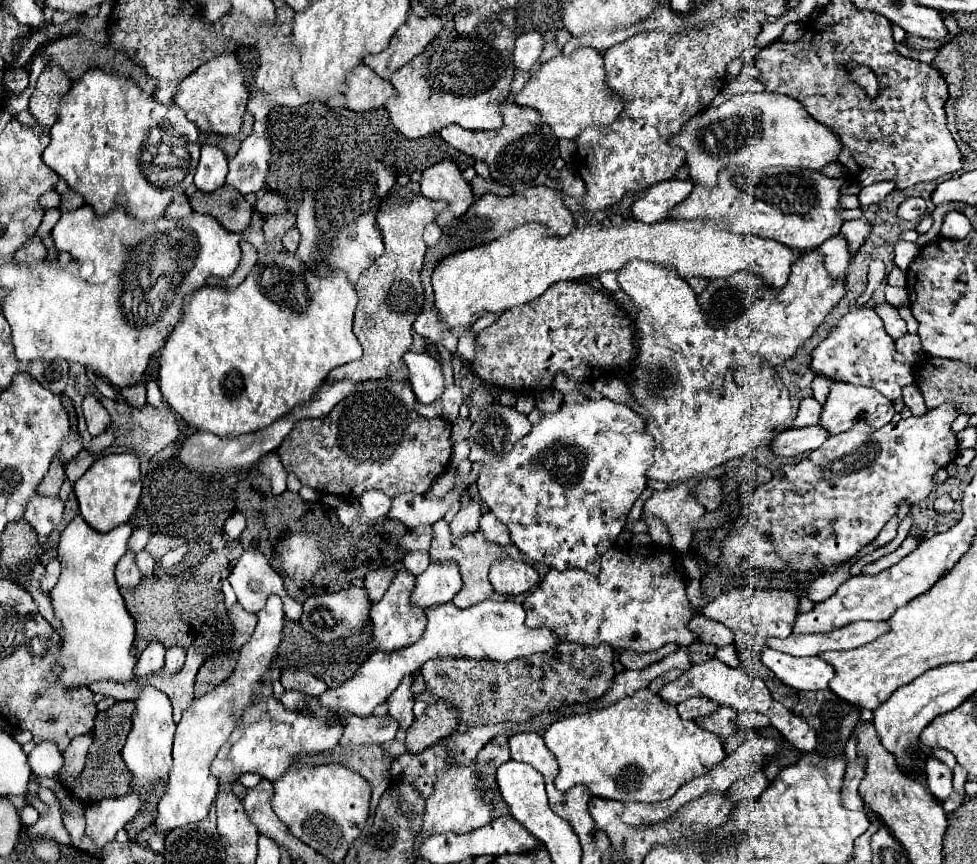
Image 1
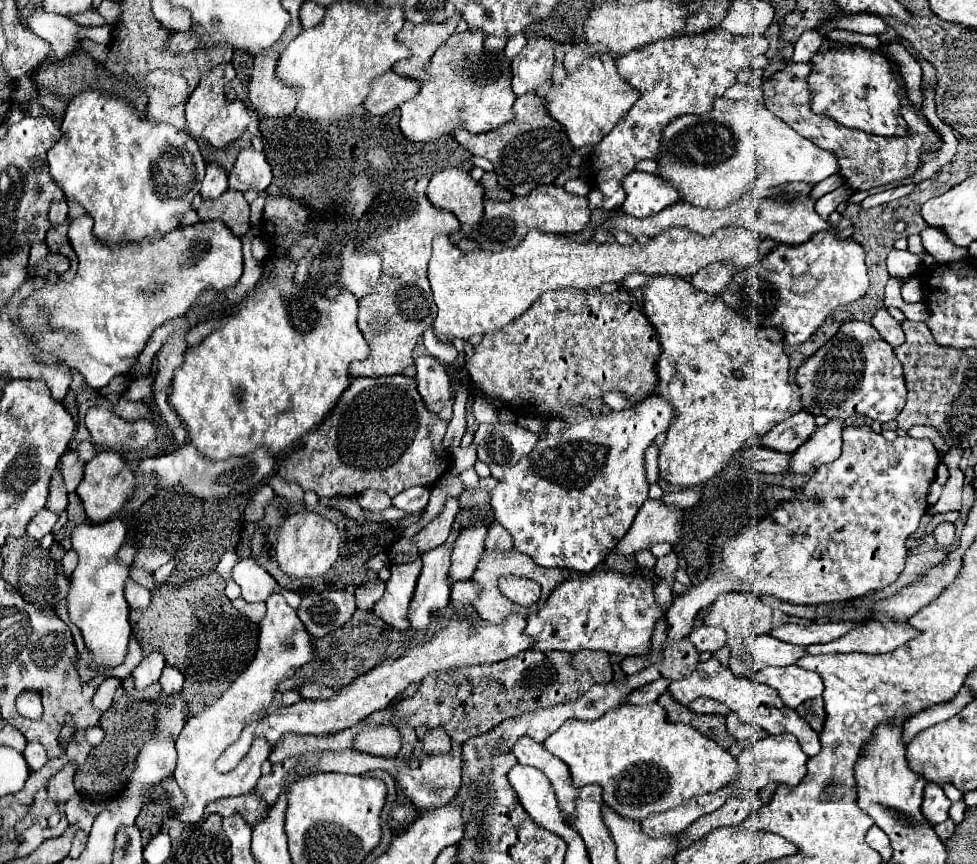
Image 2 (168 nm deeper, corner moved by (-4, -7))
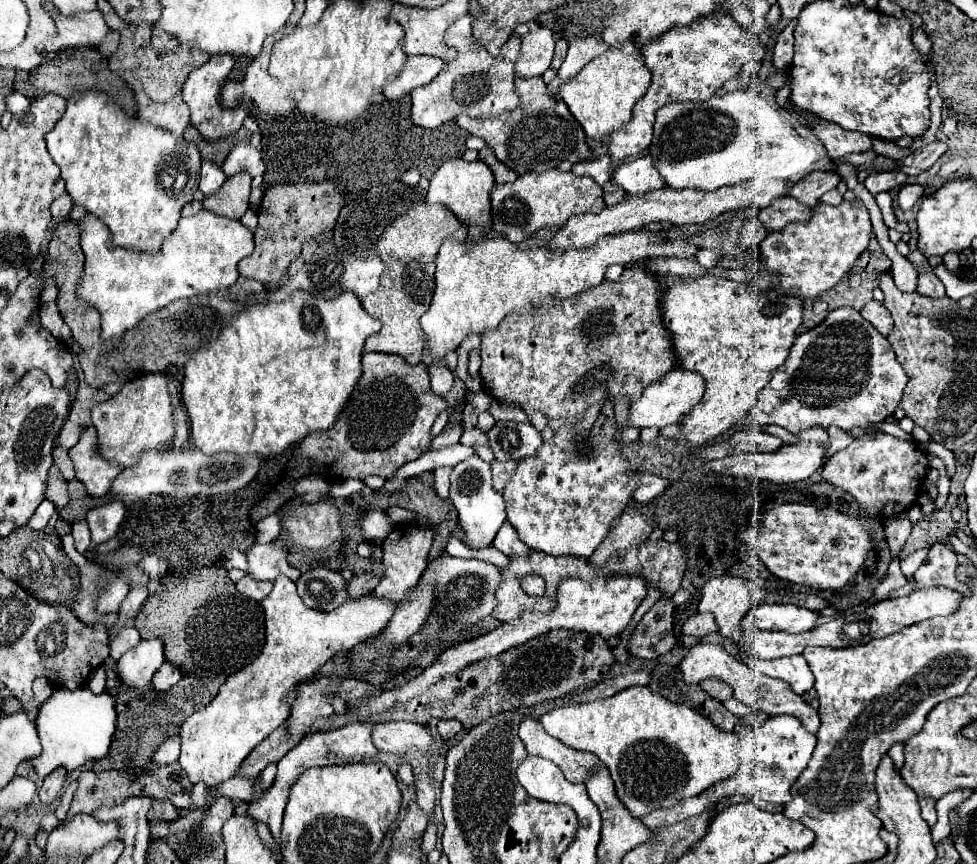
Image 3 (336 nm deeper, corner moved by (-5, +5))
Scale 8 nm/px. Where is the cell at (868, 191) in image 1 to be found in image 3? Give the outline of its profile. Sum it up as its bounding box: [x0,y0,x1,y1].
[864,172,906,194]

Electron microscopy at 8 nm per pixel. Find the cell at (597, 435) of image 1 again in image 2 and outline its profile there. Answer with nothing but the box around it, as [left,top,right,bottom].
[491,394,675,572]

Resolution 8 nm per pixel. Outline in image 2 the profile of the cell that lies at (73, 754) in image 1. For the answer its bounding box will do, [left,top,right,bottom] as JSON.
[47,764,75,802]

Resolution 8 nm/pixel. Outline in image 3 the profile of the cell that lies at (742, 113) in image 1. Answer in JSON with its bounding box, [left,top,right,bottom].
[650,69,822,192]

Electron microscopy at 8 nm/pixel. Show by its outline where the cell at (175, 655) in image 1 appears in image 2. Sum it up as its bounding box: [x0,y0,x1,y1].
[159,666,183,694]

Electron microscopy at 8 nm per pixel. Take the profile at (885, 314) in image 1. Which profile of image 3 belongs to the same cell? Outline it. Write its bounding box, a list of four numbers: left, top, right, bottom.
[860,300,892,336]

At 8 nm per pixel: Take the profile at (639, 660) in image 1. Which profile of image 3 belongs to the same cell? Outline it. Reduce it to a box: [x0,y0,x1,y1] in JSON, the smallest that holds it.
[628,598,676,660]

